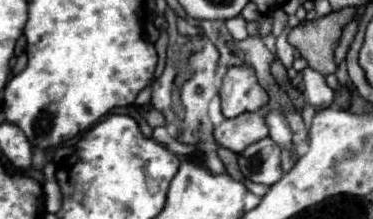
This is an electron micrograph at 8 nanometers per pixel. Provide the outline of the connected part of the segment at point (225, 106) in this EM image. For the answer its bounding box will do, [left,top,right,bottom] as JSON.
[219,66,267,118]

